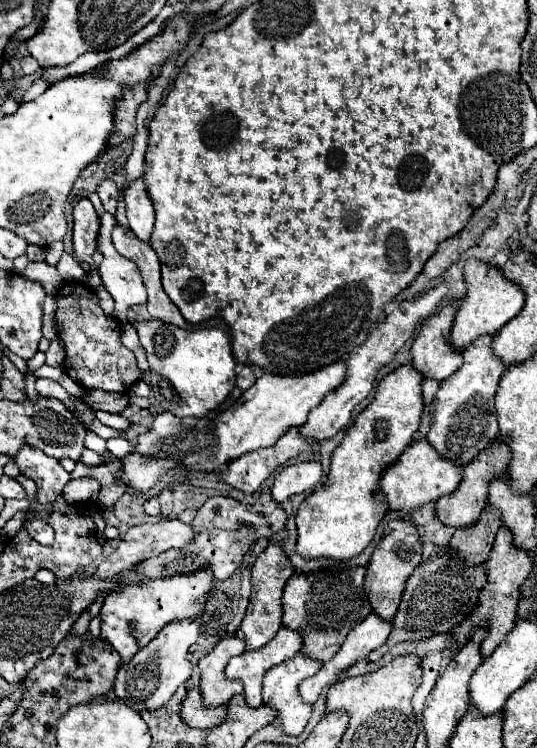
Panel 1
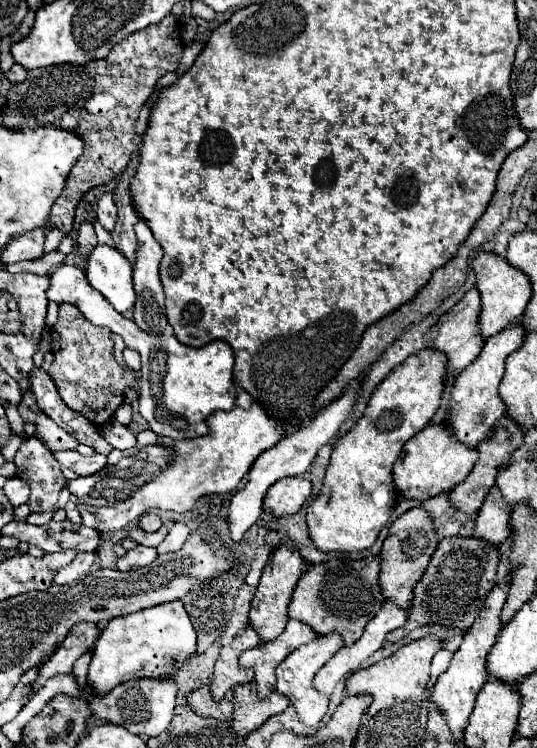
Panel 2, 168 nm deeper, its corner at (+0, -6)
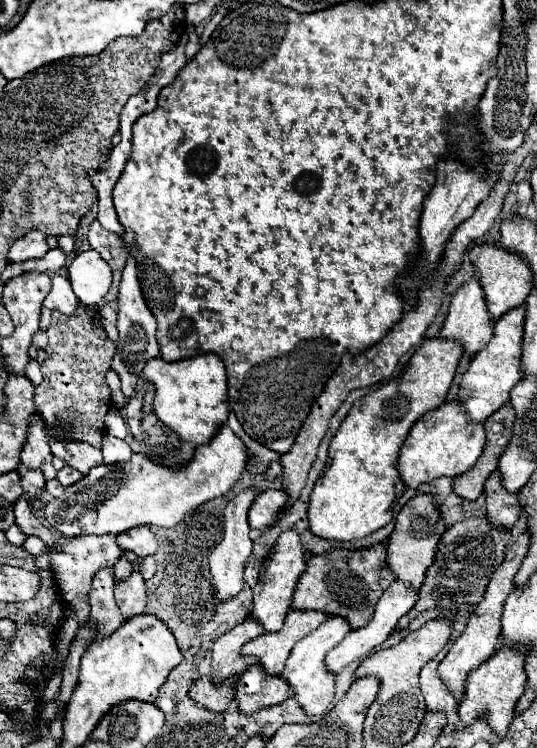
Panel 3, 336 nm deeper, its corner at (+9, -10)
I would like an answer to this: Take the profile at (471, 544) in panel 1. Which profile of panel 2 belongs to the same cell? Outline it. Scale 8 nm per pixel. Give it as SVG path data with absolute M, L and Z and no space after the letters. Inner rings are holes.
M496 486L490 488L490 492L488 492L488 496L480 508L474 536L484 538L484 540L500 546L512 534L510 514L512 514L512 508L502 498L500 490Z

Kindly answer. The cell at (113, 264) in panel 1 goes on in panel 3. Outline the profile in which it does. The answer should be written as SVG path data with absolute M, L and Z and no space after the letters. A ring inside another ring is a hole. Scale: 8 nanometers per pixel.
M95 250L81 252L69 266L69 280L73 292L85 306L103 308L105 296L113 282L111 266Z

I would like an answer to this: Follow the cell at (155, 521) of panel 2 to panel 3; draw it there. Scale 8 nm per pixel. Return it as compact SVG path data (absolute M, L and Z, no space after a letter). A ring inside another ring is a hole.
M135 526L127 532L121 532L117 536L117 542L123 548L123 552L131 550L141 558L155 554L157 550L157 540L155 540L155 534L149 530L149 526Z

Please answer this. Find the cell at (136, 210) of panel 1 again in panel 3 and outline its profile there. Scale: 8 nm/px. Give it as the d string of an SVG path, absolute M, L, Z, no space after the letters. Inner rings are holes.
M125 244L125 252L127 252L127 264L123 268L123 278L121 278L121 284L119 284L119 296L117 296L117 304L119 304L119 320L117 320L117 328L119 328L119 346L117 346L117 352L113 356L113 362L111 362L111 368L115 372L119 372L121 376L121 390L127 398L133 396L135 392L135 382L137 382L137 376L141 374L145 362L151 358L151 356L159 356L159 344L157 344L157 338L155 338L155 332L157 332L157 322L143 298L143 290L141 290L141 284L139 284L139 278L137 278L137 260L135 260L135 248L127 246Z

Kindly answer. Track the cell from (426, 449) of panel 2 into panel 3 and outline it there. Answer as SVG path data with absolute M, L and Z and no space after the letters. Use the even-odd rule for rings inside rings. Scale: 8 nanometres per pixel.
M445 402L439 408L427 412L411 428L407 440L399 450L397 470L407 488L419 488L421 484L431 484L441 476L461 476L471 466L475 466L485 446L485 430L481 424L471 424L457 402Z

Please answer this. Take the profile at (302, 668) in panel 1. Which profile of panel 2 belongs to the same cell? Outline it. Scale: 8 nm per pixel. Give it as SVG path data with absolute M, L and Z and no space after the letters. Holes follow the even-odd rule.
M330 632L330 634L326 634L326 636L318 636L316 640L312 640L312 642L304 644L304 646L300 646L300 648L296 648L296 650L276 668L276 676L278 676L276 690L278 690L280 694L284 694L284 696L292 702L292 706L296 708L300 720L304 720L304 724L308 724L310 728L318 728L318 724L320 724L320 720L324 718L324 714L326 714L326 710L328 710L328 704L330 704L328 696L320 694L320 692L314 688L312 680L314 680L316 672L318 672L342 646L344 646L344 642L342 642L342 636L340 636L338 632Z

